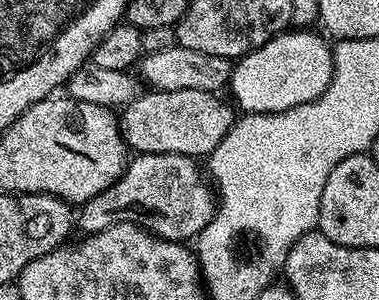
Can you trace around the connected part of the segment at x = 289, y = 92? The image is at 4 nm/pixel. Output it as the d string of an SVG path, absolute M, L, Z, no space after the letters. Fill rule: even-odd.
M287 28L268 40L268 44L233 63L228 83L229 97L242 114L284 112L308 104L323 94L334 75L334 51L321 33L314 32L310 28Z

